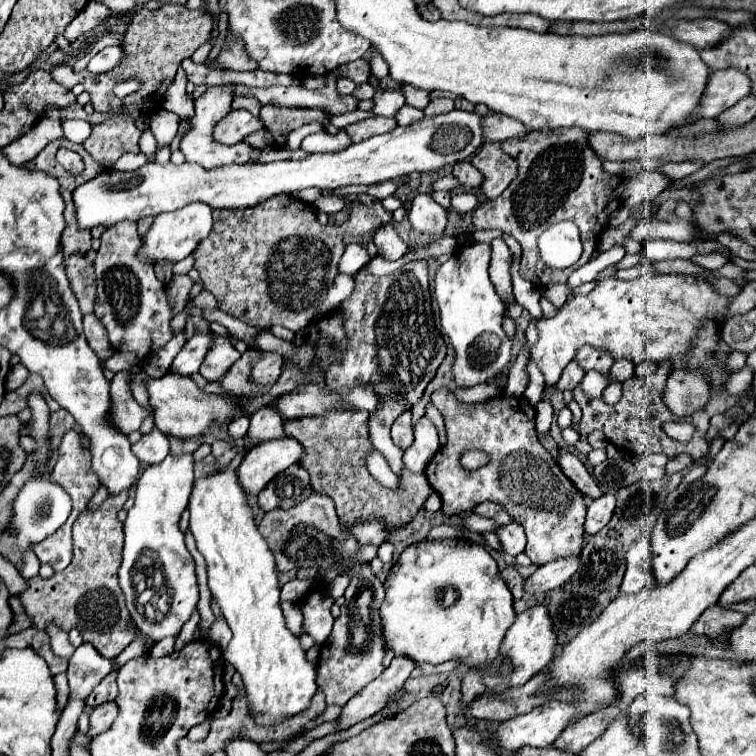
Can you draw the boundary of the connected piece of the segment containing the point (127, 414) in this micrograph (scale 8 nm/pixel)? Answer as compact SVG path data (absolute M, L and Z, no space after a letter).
M130 373L116 375L112 379L112 391L110 391L112 403L110 403L110 423L120 431L120 433L132 433L138 431L142 425L142 419L150 415L150 409L140 407L132 393L130 393Z

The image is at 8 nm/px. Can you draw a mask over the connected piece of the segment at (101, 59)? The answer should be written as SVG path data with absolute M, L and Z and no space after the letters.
M116 45L116 47L106 47L102 51L98 51L90 63L88 63L88 71L90 73L106 73L110 69L114 69L118 63L121 63L123 57L122 47Z

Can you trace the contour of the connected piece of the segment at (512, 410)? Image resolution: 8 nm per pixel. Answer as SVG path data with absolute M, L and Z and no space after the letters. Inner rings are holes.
M438 389L432 395L432 405L442 413L446 423L446 445L438 449L438 453L430 459L424 473L428 477L428 483L436 493L442 497L442 515L460 515L472 511L476 505L484 501L500 503L508 515L524 525L528 543L526 543L526 555L532 559L534 565L546 565L560 557L578 557L582 551L582 537L584 537L584 515L586 515L586 501L576 491L576 487L570 483L570 479L562 473L558 463L552 459L552 455L540 445L536 429L534 429L534 417L536 411L528 403L524 395L520 397L508 397L498 395L494 399L488 399L484 403L468 405L460 403L448 389ZM466 449L480 449L490 455L490 463L472 471L466 471L460 465L460 453Z

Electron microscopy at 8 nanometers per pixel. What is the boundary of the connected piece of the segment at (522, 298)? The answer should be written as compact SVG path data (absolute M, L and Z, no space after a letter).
M516 259L516 261L512 263L514 297L516 297L516 301L518 301L520 305L524 305L524 307L530 311L530 315L532 315L533 318L541 319L543 318L543 312L542 309L540 309L540 305L538 305L538 295L540 295L540 291L538 291L530 281L522 279L520 273L518 273L518 269L520 269L520 259Z

